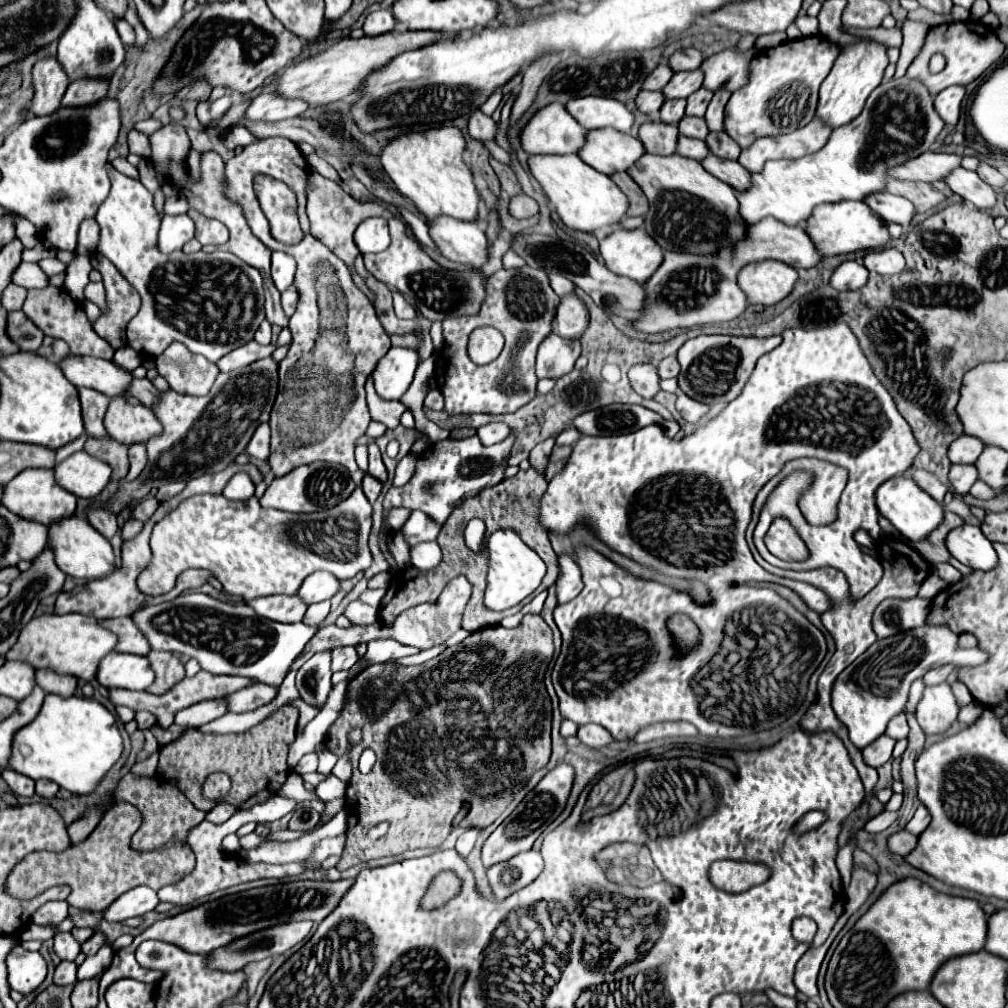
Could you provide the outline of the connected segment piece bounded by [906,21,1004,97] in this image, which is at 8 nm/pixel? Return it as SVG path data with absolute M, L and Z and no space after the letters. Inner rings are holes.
M962 21L962 23L944 23L944 25L936 25L930 29L922 51L918 53L918 57L910 63L906 77L908 79L918 79L922 81L930 95L936 97L942 89L950 87L950 85L968 85L974 79L978 79L994 61L1000 59L1000 55L1004 53L1004 45L1000 43L1000 39L996 37L994 29L986 27L980 21ZM932 53L942 53L946 57L946 67L940 73L930 73L928 71L928 59L932 57Z

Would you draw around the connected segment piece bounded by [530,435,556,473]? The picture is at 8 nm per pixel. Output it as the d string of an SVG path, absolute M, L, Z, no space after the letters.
M556 435L552 439L546 439L542 441L540 445L536 445L530 453L530 463L534 465L534 469L540 469L542 473L546 471L546 465L548 465L548 457L552 453L552 447L554 447L554 441L556 441Z

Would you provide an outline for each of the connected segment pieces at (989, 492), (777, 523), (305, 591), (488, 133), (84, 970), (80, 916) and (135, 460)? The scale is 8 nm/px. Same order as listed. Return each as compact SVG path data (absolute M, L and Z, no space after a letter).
M976 481L974 485L972 485L972 489L970 489L970 495L974 495L976 499L984 499L984 501L988 501L988 499L994 499L998 495L994 489L990 489L984 481Z
M776 517L766 533L766 547L778 557L788 561L808 559L808 547L792 527L792 523L784 517Z
M316 571L312 575L308 575L298 591L298 597L306 603L320 603L324 599L330 599L336 595L340 583L336 577L332 577L332 573L324 573L324 571Z
M476 111L476 113L470 117L468 133L470 133L474 139L478 139L478 141L494 141L498 131L500 131L500 125L498 125L492 117L486 117L482 111Z
M104 945L96 955L92 955L92 957L86 957L86 961L78 967L78 979L88 979L88 977L100 977L104 971L106 971L106 967L110 965L110 961L112 961L112 955L114 955L114 951L112 951L112 947L110 945Z
M74 907L70 909L70 915L76 927L96 927L104 919L104 911L82 911Z
M134 443L130 445L130 451L128 451L128 457L130 457L130 471L126 475L126 479L136 479L140 475L140 471L144 469L146 465L146 445L144 443Z

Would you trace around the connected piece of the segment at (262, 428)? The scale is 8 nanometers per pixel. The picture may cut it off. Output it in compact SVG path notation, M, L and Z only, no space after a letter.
M260 423L246 447L246 453L256 459L266 459L270 455L268 449L270 449L270 427L268 423Z

